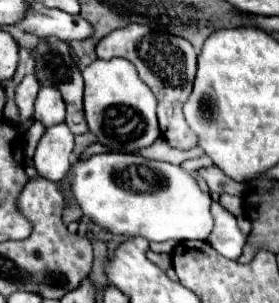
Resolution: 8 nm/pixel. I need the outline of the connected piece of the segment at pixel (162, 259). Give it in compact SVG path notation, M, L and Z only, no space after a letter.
M148 250L148 260L152 260L158 268L162 268L162 270L168 270L170 266L172 266L172 256L170 254L156 254L156 252L152 252L152 250Z

